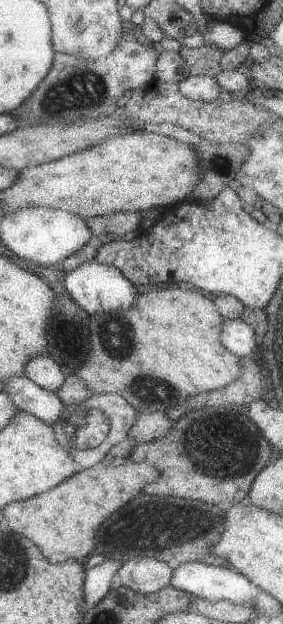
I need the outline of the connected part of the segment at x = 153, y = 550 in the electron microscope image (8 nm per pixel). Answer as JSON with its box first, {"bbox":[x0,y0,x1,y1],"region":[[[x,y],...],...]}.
{"bbox":[95,493,228,569],"region":[[[141,493],[141,495],[137,496],[136,499],[133,498],[130,502],[122,505],[117,511],[114,511],[109,517],[107,517],[107,519],[104,519],[103,523],[100,523],[101,527],[97,529],[97,547],[95,547],[95,553],[101,553],[101,555],[105,557],[105,560],[110,559],[121,563],[126,559],[129,559],[129,557],[141,557],[141,555],[145,555],[145,557],[162,561],[171,569],[175,569],[178,565],[185,562],[201,562],[212,566],[228,566],[227,561],[210,553],[210,549],[216,544],[216,541],[220,538],[221,532],[224,529],[225,506],[218,506],[212,503],[199,503],[199,501],[189,501],[189,499],[165,499],[165,501],[161,499],[161,501],[158,501],[155,497],[156,496]]]}

